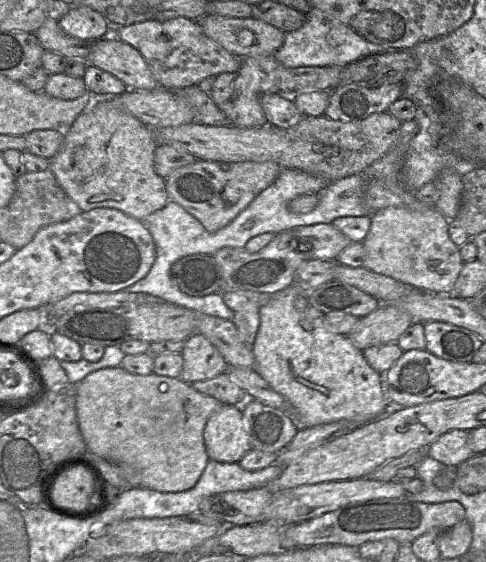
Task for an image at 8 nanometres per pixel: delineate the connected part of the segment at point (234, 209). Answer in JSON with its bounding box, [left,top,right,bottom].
[165,160,282,233]

